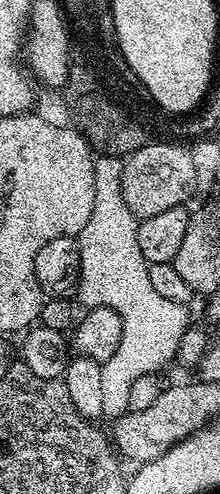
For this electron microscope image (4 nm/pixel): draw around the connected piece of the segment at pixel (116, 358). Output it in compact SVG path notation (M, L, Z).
M100 154L95 159L95 168L93 169L93 213L89 213L89 221L85 221L83 228L79 230L77 236L79 240L79 248L81 249L81 277L79 278L79 289L77 292L77 299L80 304L84 303L84 308L90 309L92 307L108 307L113 309L121 317L121 345L117 345L117 353L113 353L113 357L109 357L105 360L103 368L101 369L101 386L103 392L103 399L101 400L101 409L104 416L108 420L114 421L119 416L128 412L129 405L129 389L132 388L133 381L137 377L145 377L146 375L154 375L161 372L163 366L174 357L179 351L179 346L183 343L183 334L187 331L187 310L188 308L184 304L177 301L169 301L165 297L160 297L155 290L153 290L153 284L149 281L149 264L145 261L145 257L141 257L141 245L137 245L137 229L140 225L140 220L135 218L133 213L129 213L129 205L125 205L125 197L121 194L121 173L123 172L123 159L117 155Z

